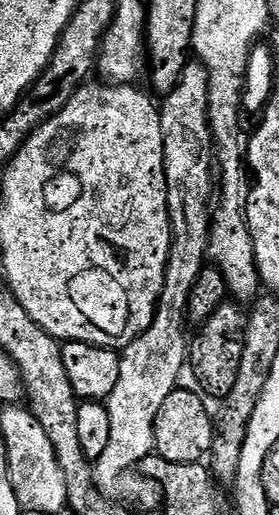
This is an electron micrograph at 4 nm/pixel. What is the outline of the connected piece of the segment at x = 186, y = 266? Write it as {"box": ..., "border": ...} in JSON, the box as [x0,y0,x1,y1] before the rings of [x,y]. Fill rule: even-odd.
{"box":[94,63,218,477],"border":[[[189,63],[182,71],[180,82],[174,87],[174,91],[167,94],[163,101],[159,110],[164,132],[164,170],[168,188],[168,218],[172,224],[172,246],[154,319],[148,330],[120,353],[118,384],[106,402],[110,415],[110,443],[106,452],[94,463],[94,473],[104,473],[104,477],[112,477],[112,473],[119,473],[124,477],[129,469],[135,470],[140,461],[154,453],[154,427],[158,411],[161,410],[166,397],[177,389],[178,373],[190,357],[190,337],[188,341],[187,335],[184,334],[188,320],[188,300],[194,283],[198,283],[198,275],[209,260],[208,239],[212,236],[212,215],[214,202],[218,197],[218,169],[214,164],[212,128],[208,118],[208,72],[203,65]]]}

